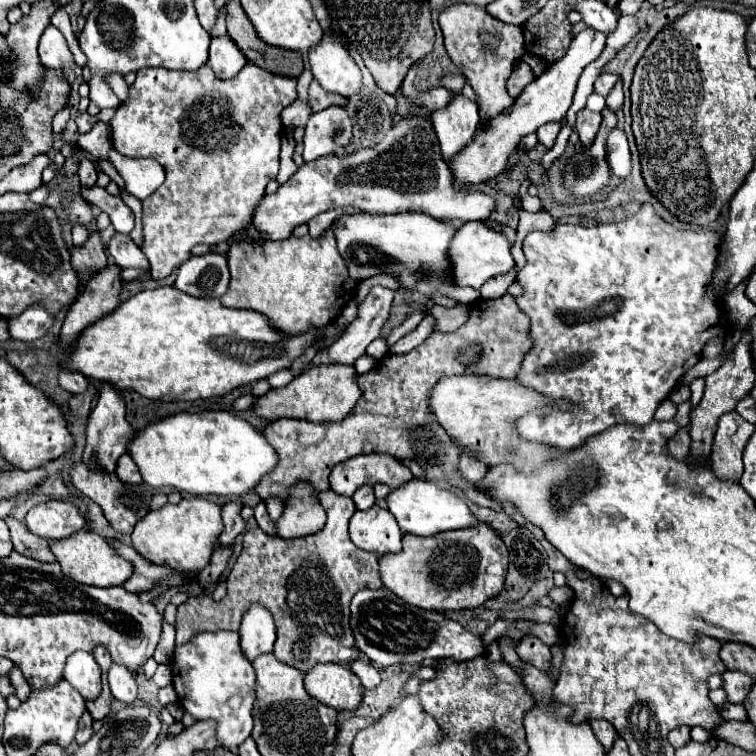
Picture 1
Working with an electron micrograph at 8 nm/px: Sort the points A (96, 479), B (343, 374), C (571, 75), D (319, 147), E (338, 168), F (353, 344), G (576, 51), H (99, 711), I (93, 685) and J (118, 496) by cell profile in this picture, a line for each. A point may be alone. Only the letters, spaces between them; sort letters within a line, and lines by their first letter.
A J
B
C G
D
E
F
H
I

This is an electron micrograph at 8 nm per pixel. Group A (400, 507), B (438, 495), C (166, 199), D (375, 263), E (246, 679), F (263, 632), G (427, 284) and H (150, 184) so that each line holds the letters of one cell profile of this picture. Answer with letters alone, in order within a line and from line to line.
A B
C
D G
E
F
H

